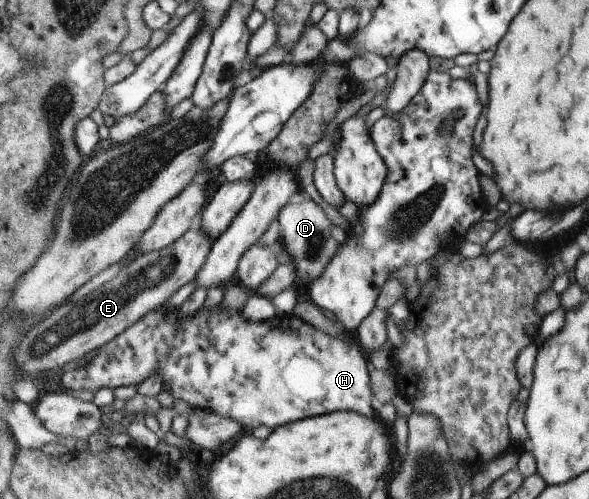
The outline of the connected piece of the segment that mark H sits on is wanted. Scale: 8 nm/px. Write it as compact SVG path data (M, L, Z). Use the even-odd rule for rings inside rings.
M163 305L148 312L139 322L126 328L123 334L104 344L85 366L69 368L64 374L63 384L67 389L87 389L94 394L101 388L139 386L158 373L164 380L163 388L173 398L188 402L194 410L207 408L225 418L235 419L249 432L260 424L274 431L292 422L335 411L353 410L370 417L377 416L372 403L371 365L368 354L360 345L351 346L337 340L293 314L278 314L271 320L253 322L243 316L241 309L219 305L210 309L201 307L194 316L188 317L182 317L180 310L181 307L170 309Z

